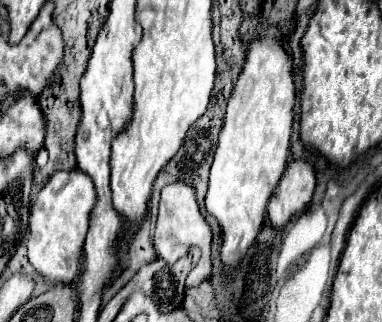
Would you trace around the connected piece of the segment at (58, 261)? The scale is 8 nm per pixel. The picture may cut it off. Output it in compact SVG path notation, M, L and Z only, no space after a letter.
M78 168L66 172L60 170L38 192L30 206L30 236L28 236L28 260L46 282L70 284L80 272L82 246L88 232L90 210L96 204L96 192L92 180Z

